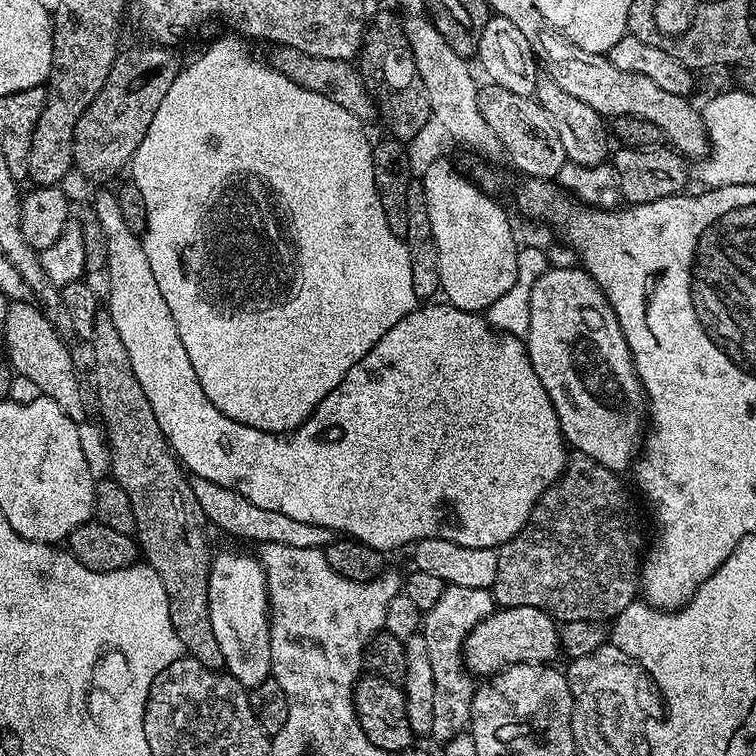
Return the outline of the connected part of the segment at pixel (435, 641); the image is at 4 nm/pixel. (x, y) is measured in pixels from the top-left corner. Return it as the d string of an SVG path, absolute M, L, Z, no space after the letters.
M450 584L432 609L423 613L422 635L430 654L430 671L434 673L434 726L430 736L437 742L454 738L469 727L472 695L477 685L472 673L464 666L464 643L470 630L474 630L474 626L478 626L478 622L485 620L493 610L494 601L489 589Z

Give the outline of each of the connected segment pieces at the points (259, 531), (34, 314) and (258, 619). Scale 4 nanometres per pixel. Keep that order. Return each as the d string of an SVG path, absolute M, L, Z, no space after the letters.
M193 479L191 481L194 498L198 498L198 506L202 506L205 521L232 536L241 536L244 540L253 540L256 546L261 544L277 544L278 546L294 546L295 548L323 549L334 539L332 529L326 526L303 524L287 514L278 514L278 510L262 510L262 506L254 506L242 494L230 490L226 486L218 486L214 482Z
M9 303L6 334L2 337L2 344L8 351L6 359L13 373L38 382L38 390L45 401L56 404L62 414L80 422L84 416L84 392L80 389L80 376L76 373L72 352L64 345L60 336L63 335L50 323L43 309L35 303Z
M218 551L213 555L212 565L210 566L210 578L208 579L208 609L210 610L210 626L214 626L214 639L218 642L218 650L222 650L226 671L246 689L258 686L263 680L269 679L272 674L272 659L270 658L270 630L268 629L268 587L266 586L266 574L255 555L247 556L244 552L219 553Z

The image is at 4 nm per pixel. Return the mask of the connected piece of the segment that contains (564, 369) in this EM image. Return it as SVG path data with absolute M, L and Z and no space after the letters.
M549 267L534 282L526 351L558 414L567 447L620 474L637 459L646 428L646 397L606 294L583 267L575 267Z

